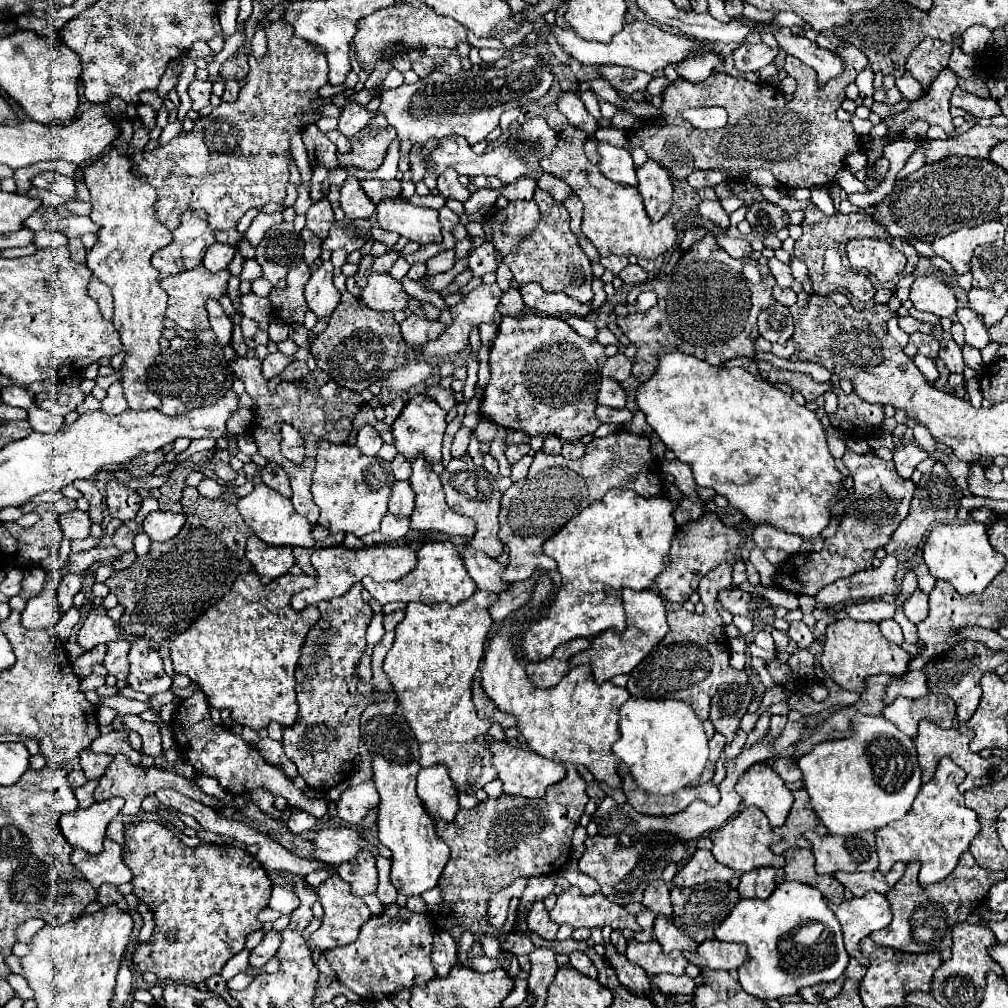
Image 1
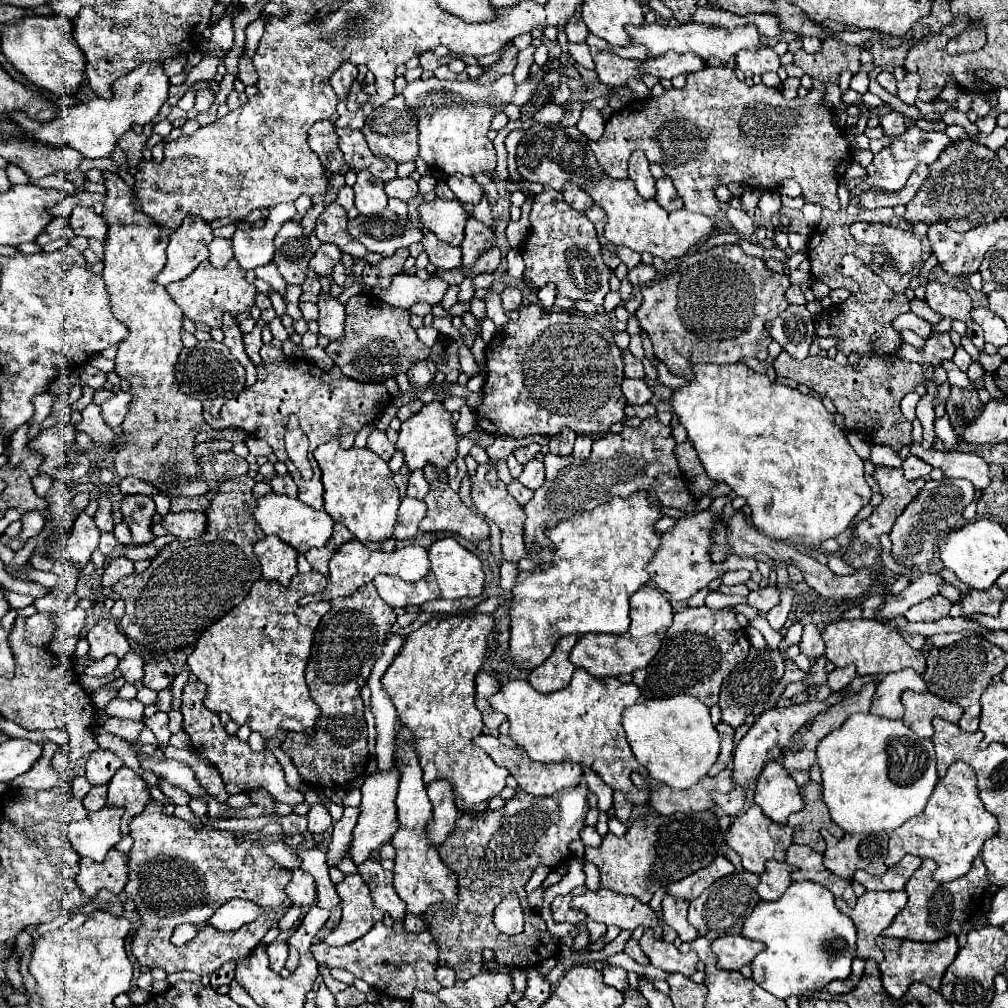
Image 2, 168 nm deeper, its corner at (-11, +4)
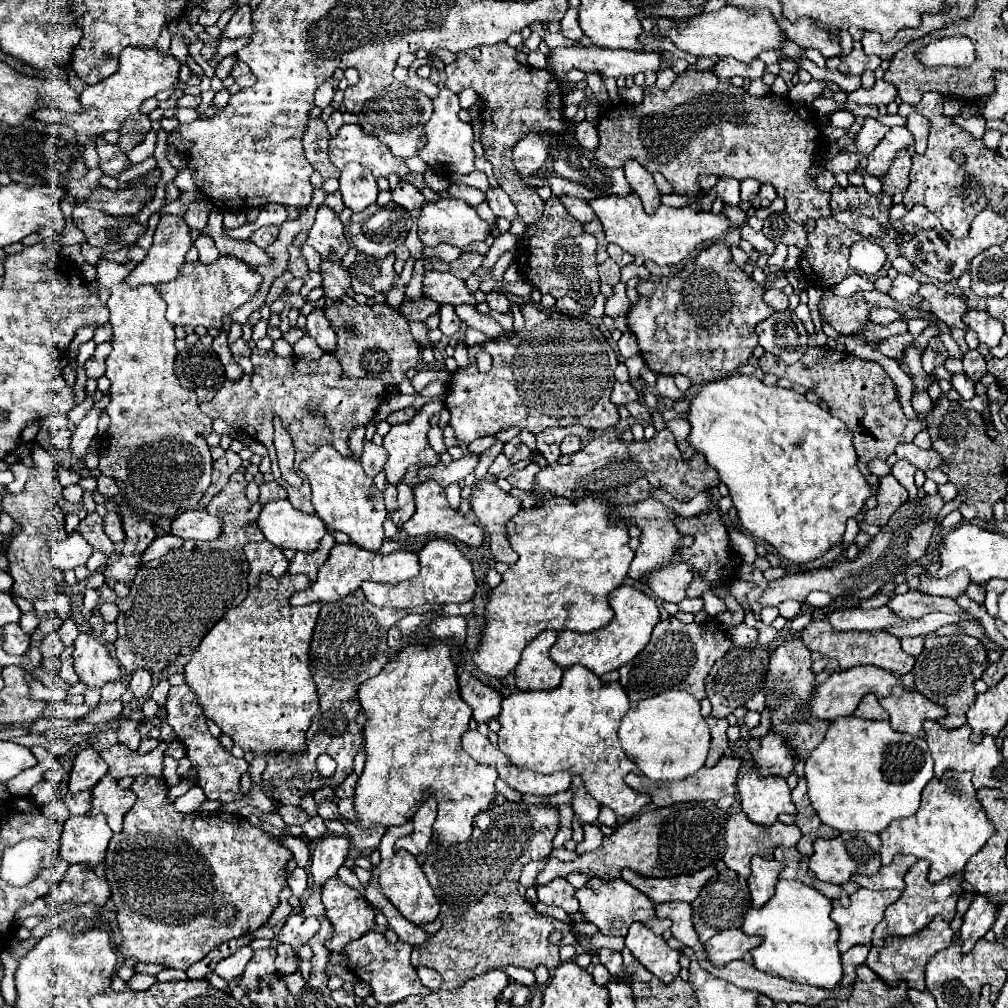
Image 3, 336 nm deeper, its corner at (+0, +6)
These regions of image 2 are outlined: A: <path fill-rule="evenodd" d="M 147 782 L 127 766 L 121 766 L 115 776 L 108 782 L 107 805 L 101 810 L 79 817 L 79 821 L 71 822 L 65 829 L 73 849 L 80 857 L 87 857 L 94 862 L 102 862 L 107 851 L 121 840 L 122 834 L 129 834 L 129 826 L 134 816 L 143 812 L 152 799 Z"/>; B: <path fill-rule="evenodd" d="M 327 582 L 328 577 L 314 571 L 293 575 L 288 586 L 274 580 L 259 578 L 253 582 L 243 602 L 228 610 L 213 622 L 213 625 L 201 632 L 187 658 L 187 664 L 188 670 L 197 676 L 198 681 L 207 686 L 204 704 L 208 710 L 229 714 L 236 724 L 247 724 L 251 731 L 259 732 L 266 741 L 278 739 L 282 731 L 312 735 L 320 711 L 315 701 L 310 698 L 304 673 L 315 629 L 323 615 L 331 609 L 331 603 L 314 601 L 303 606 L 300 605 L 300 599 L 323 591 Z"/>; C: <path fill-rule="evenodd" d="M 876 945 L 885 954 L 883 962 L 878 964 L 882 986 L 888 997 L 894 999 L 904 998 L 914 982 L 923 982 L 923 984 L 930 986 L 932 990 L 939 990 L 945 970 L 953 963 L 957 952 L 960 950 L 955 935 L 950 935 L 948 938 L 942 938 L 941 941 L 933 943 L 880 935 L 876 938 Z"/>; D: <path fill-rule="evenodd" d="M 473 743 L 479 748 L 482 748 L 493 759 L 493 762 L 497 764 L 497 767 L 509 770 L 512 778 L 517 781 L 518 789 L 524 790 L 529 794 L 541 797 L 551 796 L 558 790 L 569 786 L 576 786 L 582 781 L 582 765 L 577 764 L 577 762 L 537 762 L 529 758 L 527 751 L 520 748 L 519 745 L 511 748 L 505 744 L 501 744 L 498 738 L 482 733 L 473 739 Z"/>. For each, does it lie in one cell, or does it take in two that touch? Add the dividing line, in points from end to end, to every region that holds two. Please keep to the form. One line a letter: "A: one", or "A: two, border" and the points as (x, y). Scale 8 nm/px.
A: two, border (106, 805), (119, 806), (123, 810), (119, 821), (119, 830), (122, 833)
B: one
C: one
D: one

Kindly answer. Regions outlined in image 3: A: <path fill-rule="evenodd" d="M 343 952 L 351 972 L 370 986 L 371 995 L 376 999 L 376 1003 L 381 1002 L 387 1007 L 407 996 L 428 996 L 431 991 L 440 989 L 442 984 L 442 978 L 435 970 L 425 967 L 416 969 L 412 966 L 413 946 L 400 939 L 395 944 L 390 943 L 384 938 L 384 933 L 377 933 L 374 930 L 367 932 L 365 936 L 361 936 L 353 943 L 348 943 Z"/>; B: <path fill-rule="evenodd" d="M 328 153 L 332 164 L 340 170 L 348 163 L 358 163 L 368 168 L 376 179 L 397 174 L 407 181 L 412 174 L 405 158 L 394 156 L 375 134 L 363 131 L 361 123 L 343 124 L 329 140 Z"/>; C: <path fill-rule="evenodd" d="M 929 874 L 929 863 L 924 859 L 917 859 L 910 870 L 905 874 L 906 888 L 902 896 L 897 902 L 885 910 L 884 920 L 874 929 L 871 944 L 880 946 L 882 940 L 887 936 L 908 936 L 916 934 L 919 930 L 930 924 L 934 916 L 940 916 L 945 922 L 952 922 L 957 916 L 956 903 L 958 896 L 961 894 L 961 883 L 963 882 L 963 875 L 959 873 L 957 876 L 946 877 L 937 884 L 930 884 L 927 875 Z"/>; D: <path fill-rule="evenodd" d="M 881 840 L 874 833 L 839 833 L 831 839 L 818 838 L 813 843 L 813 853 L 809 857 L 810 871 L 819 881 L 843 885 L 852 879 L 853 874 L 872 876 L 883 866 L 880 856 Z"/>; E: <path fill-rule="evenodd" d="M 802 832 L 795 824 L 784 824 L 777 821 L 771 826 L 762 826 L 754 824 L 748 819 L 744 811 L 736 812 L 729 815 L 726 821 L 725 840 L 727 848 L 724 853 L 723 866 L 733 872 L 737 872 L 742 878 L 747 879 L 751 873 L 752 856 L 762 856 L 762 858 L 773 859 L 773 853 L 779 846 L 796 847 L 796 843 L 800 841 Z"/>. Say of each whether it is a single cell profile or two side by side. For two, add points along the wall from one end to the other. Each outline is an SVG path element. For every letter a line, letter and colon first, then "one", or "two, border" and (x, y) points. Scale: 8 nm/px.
A: two, border (417, 969), (417, 977), (430, 991)
B: one
C: one
D: one
E: one

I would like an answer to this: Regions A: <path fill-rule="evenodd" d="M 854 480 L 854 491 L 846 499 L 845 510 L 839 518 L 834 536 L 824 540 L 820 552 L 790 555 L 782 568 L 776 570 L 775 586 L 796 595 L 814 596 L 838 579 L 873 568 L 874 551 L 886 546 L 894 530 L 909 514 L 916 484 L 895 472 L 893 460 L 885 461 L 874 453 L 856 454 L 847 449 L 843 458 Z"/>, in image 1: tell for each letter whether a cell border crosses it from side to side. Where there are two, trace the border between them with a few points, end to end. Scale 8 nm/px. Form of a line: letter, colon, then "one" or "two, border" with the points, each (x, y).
A: one

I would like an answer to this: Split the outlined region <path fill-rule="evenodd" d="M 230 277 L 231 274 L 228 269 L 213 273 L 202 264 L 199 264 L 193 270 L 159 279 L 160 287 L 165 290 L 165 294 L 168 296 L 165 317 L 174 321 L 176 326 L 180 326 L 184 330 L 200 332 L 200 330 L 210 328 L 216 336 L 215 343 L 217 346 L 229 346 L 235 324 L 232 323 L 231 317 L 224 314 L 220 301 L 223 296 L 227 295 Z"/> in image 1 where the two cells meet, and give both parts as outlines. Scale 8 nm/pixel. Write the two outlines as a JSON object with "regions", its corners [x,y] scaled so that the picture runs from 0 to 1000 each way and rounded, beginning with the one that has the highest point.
{"regions":[[[[197,262],[191,268],[158,277],[159,285],[164,288],[164,292],[167,294],[164,314],[173,318],[175,323],[179,323],[183,327],[198,329],[198,327],[209,326],[206,309],[204,308],[204,299],[206,297],[219,299],[220,295],[225,293],[228,275],[229,272],[226,267],[211,271],[206,269],[200,262]]],[[[206,297],[204,299],[204,308],[206,309],[207,320],[210,329],[212,330],[213,340],[217,344],[227,343],[229,333],[233,321],[230,316],[222,312],[218,304],[218,299]]]]}

